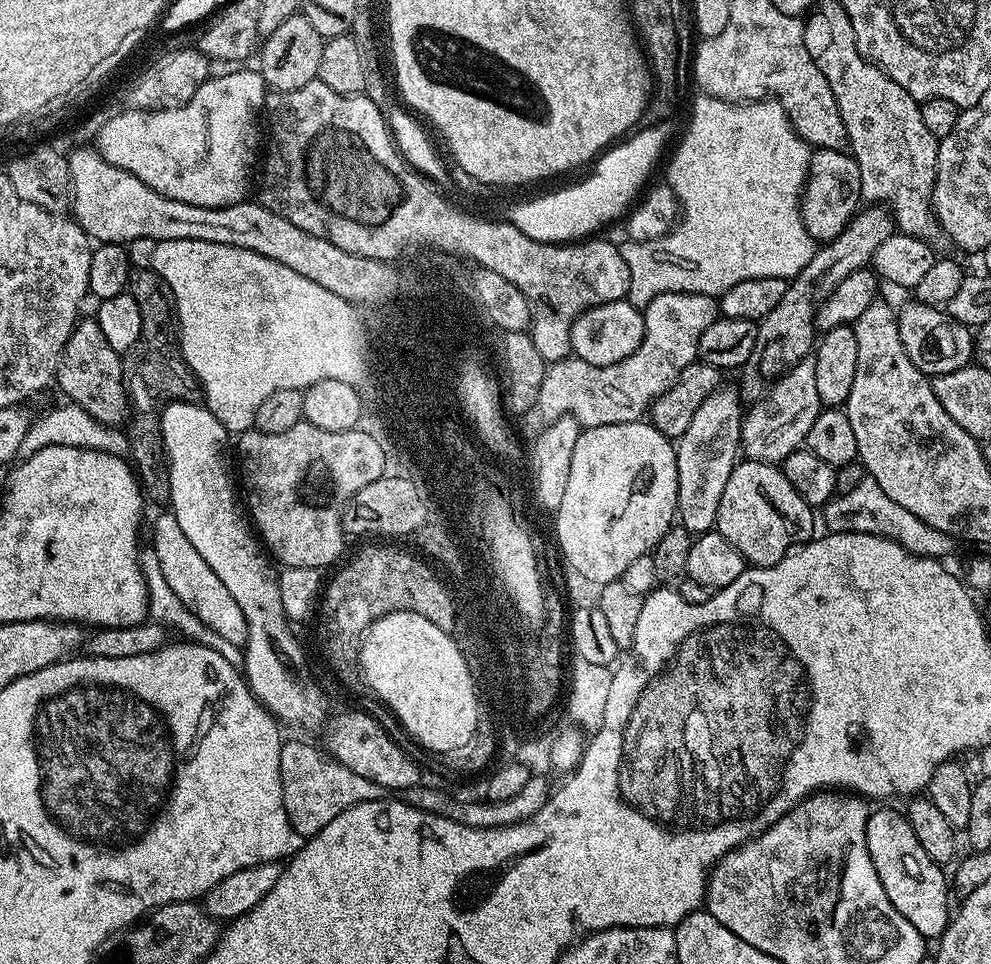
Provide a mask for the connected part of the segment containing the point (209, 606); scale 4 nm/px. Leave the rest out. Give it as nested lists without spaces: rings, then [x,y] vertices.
[[[166,510],[162,513],[164,514],[155,520],[152,528],[151,547],[158,558],[166,582],[169,583],[174,594],[181,598],[186,608],[194,611],[202,622],[213,627],[222,638],[229,639],[238,647],[243,647],[248,639],[248,620],[238,606],[238,602],[232,598],[226,586],[222,584],[222,580],[210,566],[206,565],[206,560],[198,554],[198,550],[182,533],[182,528],[172,512]]]

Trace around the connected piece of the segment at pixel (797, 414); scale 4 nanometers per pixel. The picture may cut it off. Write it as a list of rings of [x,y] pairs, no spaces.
[[[812,358],[798,362],[788,371],[783,372],[777,380],[773,380],[768,385],[767,392],[749,407],[752,409],[747,409],[744,412],[744,422],[740,426],[740,446],[743,455],[747,459],[754,462],[779,465],[795,448],[799,448],[804,444],[804,439],[810,430],[810,426],[814,426],[814,418],[818,418],[818,414],[822,410],[822,405],[818,398],[818,385],[814,379],[815,366],[816,361]]]

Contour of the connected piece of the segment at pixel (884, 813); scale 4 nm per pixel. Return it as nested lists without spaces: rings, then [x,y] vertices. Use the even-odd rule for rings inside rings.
[[[880,806],[880,808],[871,813],[868,817],[868,825],[866,826],[866,846],[870,854],[870,862],[874,862],[878,878],[882,882],[882,890],[886,890],[886,898],[890,898],[890,902],[894,906],[894,910],[898,910],[898,914],[902,914],[902,918],[906,918],[906,922],[910,922],[910,926],[914,926],[914,930],[918,934],[924,936],[925,941],[939,941],[940,935],[946,930],[950,919],[950,908],[948,912],[948,888],[950,892],[950,882],[944,878],[945,869],[930,858],[930,854],[926,854],[926,850],[922,850],[922,842],[918,842],[918,834],[914,834],[914,830],[910,826],[907,815],[903,811],[895,812],[892,808],[884,808],[888,806]]]

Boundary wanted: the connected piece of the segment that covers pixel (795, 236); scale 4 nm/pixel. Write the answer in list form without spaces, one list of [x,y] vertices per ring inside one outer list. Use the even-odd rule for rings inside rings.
[[[700,94],[697,97],[692,104],[692,117],[688,120],[688,129],[685,130],[684,137],[681,138],[680,145],[677,146],[676,153],[673,154],[672,161],[668,164],[666,184],[672,188],[677,199],[682,202],[682,215],[678,223],[662,237],[648,241],[624,242],[619,245],[622,258],[626,258],[626,266],[630,266],[630,290],[626,299],[635,308],[641,310],[651,300],[658,298],[658,294],[667,292],[697,292],[718,298],[723,292],[730,290],[730,286],[738,286],[738,282],[746,282],[754,278],[782,278],[789,281],[804,269],[806,262],[810,262],[810,258],[814,258],[818,247],[817,240],[806,230],[800,213],[800,196],[804,192],[804,181],[808,178],[810,145],[792,129],[792,123],[788,121],[788,115],[784,113],[779,100],[765,98],[751,102],[733,102],[720,100],[716,96],[707,94]]]

